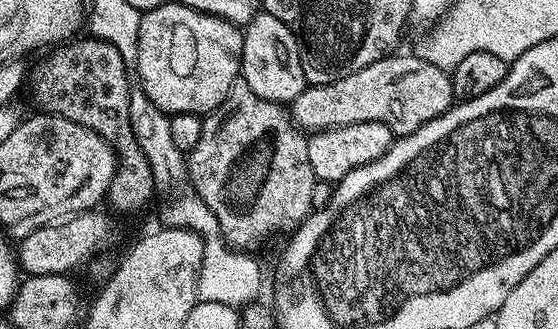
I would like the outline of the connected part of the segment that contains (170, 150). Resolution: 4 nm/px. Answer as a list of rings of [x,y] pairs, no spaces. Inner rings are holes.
[[[142,92],[132,93],[131,123],[133,134],[141,144],[141,150],[153,168],[157,206],[159,202],[159,218],[164,227],[172,230],[191,230],[203,241],[203,255],[197,280],[197,298],[200,302],[225,304],[241,308],[260,297],[259,289],[263,286],[263,274],[259,271],[259,262],[247,252],[229,248],[223,239],[221,228],[217,224],[217,216],[209,212],[205,200],[197,196],[187,177],[187,158],[173,144],[173,131],[169,128],[169,117],[157,104],[153,104]]]

